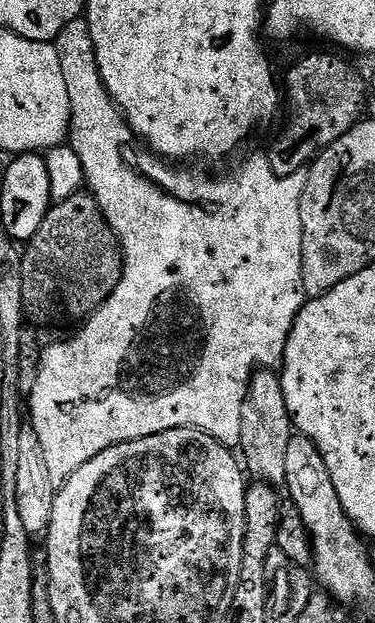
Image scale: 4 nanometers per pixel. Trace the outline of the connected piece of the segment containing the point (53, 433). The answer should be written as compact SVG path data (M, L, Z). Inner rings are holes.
M83 18L73 20L73 24L66 26L66 28L55 37L53 44L61 56L61 72L65 72L65 84L69 88L69 104L71 105L69 144L73 148L73 152L77 152L77 156L81 156L81 168L83 169L83 180L86 189L93 195L95 203L99 205L101 212L105 216L105 220L109 224L109 228L115 233L115 238L119 241L119 249L123 252L123 275L117 284L117 288L113 288L109 300L105 300L105 304L101 304L101 308L96 310L90 318L86 319L86 321L80 325L83 327L81 327L68 342L55 342L52 346L49 346L49 344L43 346L43 359L39 365L37 384L33 388L33 392L29 395L29 424L35 429L37 437L41 440L45 457L49 463L49 473L52 474L56 484L62 484L67 481L69 476L73 476L73 472L77 472L77 468L81 468L81 464L89 464L89 460L93 460L93 456L97 456L117 444L141 440L145 436L157 436L161 432L169 432L170 430L200 430L216 438L225 447L238 447L239 441L241 440L241 404L245 404L245 392L249 388L251 378L255 375L256 370L260 368L282 367L283 357L285 356L285 344L289 340L289 332L301 312L303 303L308 301L307 293L303 287L303 229L301 228L301 196L305 192L307 170L298 170L293 176L285 176L284 178L277 176L269 164L266 153L263 152L249 155L248 158L244 160L243 166L237 167L236 170L229 171L228 174L221 175L220 178L210 178L209 175L198 174L195 170L174 170L174 168L171 167L174 165L160 160L140 139L135 137L135 133L131 130L131 125L127 123L126 118L124 118L122 112L119 111L118 106L112 102L109 92L101 80L101 72L99 71L97 56L93 48L93 36L89 36L89 28L87 27L86 21L84 21Z

